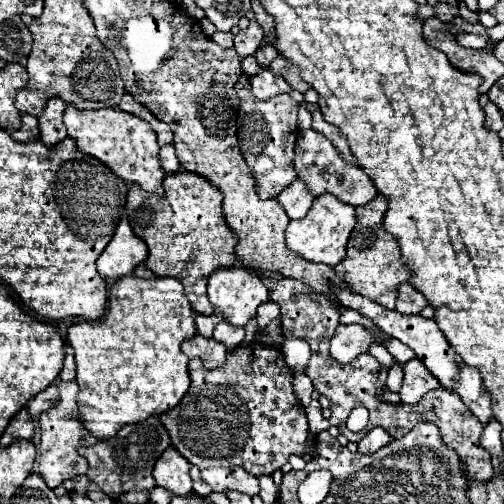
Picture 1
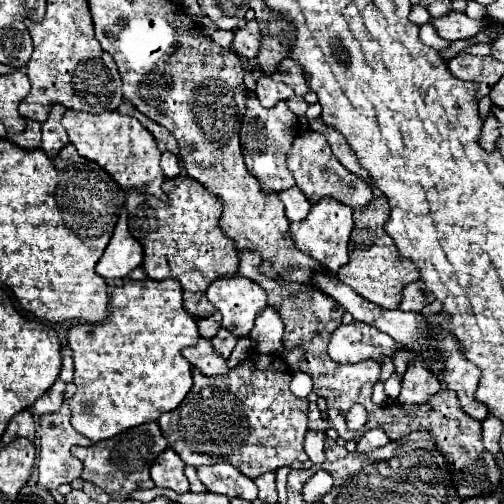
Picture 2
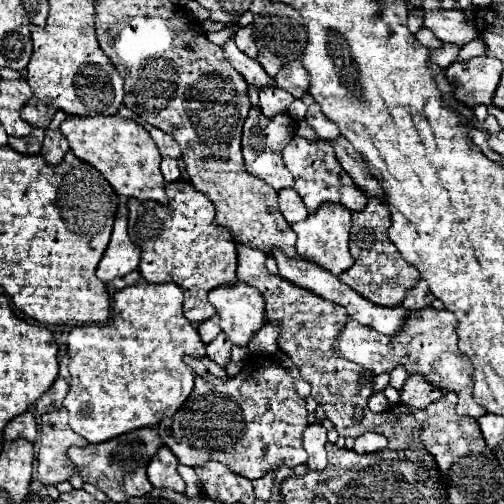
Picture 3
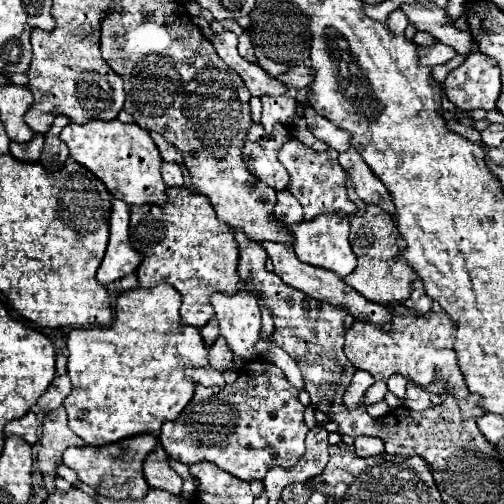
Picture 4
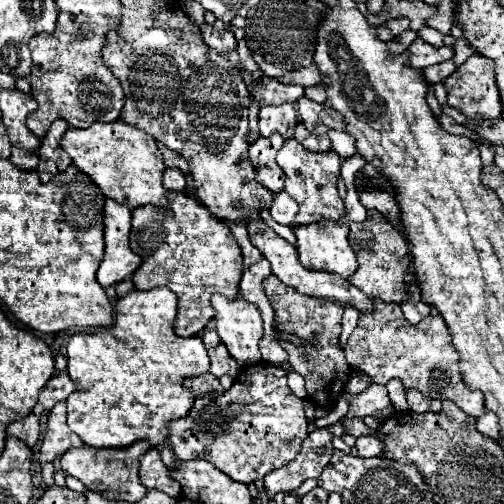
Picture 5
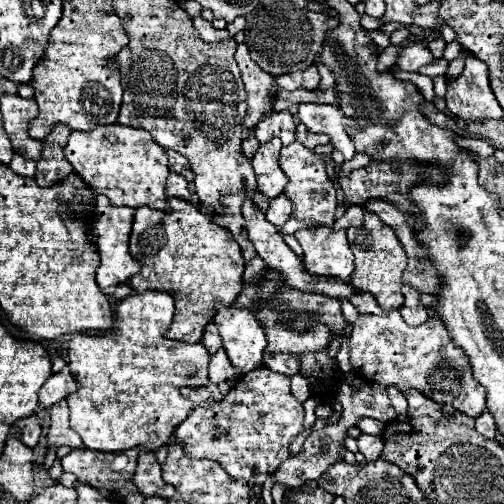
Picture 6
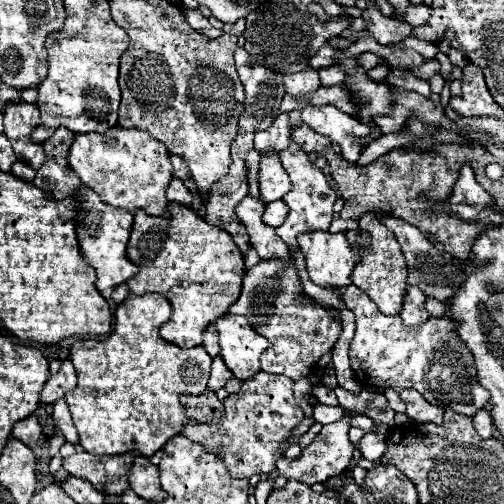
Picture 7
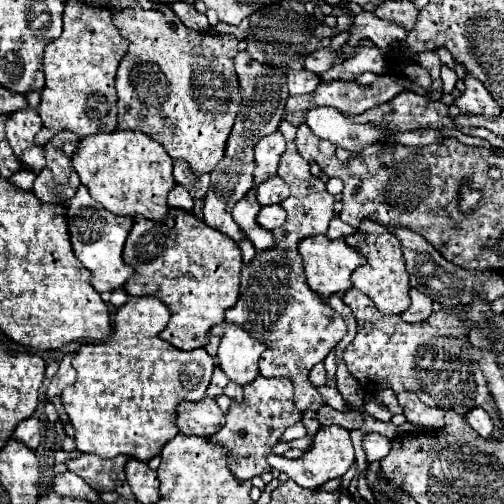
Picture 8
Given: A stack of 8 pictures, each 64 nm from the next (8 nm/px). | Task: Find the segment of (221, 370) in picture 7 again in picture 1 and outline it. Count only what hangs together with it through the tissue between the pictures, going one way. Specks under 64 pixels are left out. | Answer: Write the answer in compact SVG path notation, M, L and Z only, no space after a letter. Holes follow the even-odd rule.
M222 320L222 322L216 326L212 338L214 338L216 342L224 344L226 350L232 350L232 348L236 348L236 346L242 342L242 338L244 338L244 328L236 328L236 326L226 324L226 322Z

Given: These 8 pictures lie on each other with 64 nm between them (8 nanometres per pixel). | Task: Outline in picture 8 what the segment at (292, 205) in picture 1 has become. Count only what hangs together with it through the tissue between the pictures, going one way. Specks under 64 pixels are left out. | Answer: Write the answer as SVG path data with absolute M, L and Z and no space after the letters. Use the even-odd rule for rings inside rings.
M272 204L272 206L264 206L258 216L256 216L256 222L262 226L262 228L268 228L268 230L274 230L278 226L282 226L286 220L284 216L284 208L280 208L278 204Z

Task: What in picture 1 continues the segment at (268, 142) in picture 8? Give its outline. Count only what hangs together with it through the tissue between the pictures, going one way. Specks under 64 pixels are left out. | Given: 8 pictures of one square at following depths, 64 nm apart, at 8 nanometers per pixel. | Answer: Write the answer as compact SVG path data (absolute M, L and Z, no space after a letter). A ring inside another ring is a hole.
M262 70L258 76L254 76L250 80L250 86L252 86L252 94L258 100L270 100L270 98L274 98L278 94L292 92L288 82L280 80L280 76L274 76L270 70Z

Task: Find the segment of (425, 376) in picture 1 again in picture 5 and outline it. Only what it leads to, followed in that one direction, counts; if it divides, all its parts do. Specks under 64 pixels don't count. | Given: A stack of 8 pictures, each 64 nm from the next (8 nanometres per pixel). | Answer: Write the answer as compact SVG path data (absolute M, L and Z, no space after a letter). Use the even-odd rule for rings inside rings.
M406 390L406 396L408 396L408 406L410 406L410 410L416 412L416 414L440 412L440 406L442 406L440 400L430 400L430 398L422 396L422 394L416 392L416 390Z

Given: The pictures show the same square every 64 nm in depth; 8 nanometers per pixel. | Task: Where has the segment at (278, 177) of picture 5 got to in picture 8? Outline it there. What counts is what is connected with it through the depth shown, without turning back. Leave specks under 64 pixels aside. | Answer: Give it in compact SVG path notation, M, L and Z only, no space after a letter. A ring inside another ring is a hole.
M274 176L272 180L258 186L256 200L260 206L270 206L270 204L280 204L288 194L290 194L290 190L284 184L284 180L280 176Z

